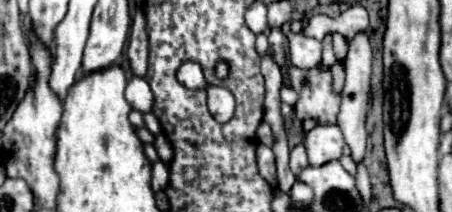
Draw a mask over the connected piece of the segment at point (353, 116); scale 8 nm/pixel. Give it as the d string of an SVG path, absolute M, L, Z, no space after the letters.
M358 33L354 41L350 41L350 49L346 55L346 85L342 89L342 103L340 103L340 113L338 113L338 127L344 133L346 143L352 149L352 159L356 163L362 161L364 151L366 151L366 141L368 141L368 131L364 127L366 113L368 113L368 99L370 99L370 71L372 71L372 47L368 43L366 33Z

